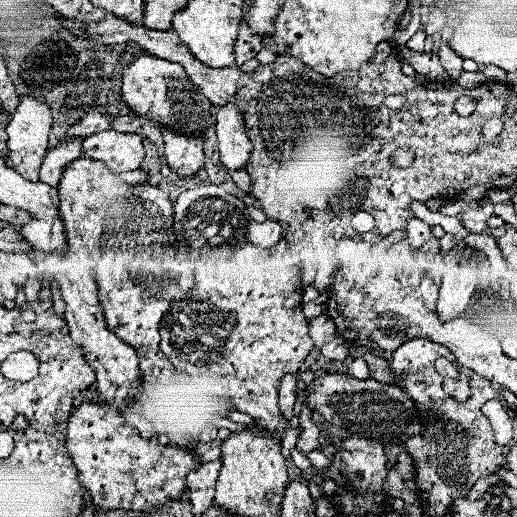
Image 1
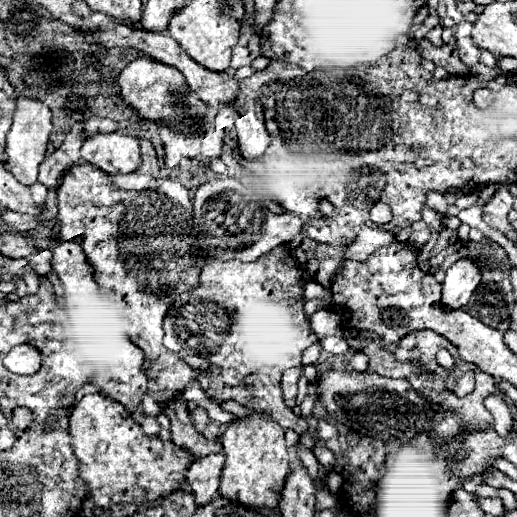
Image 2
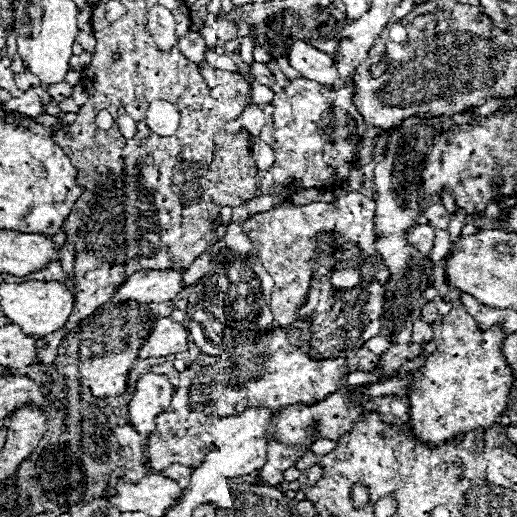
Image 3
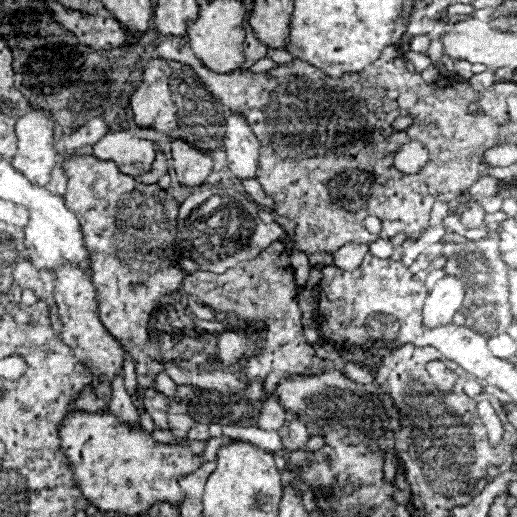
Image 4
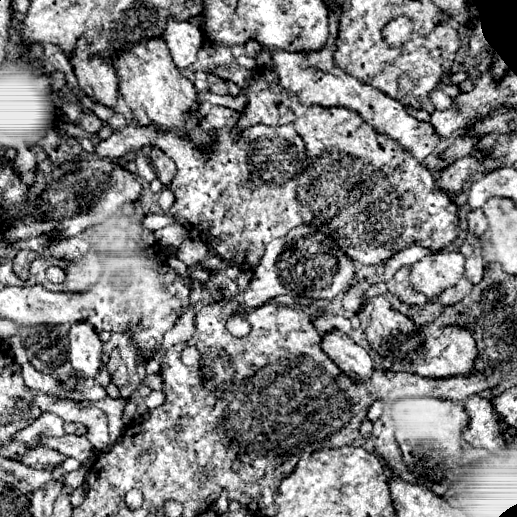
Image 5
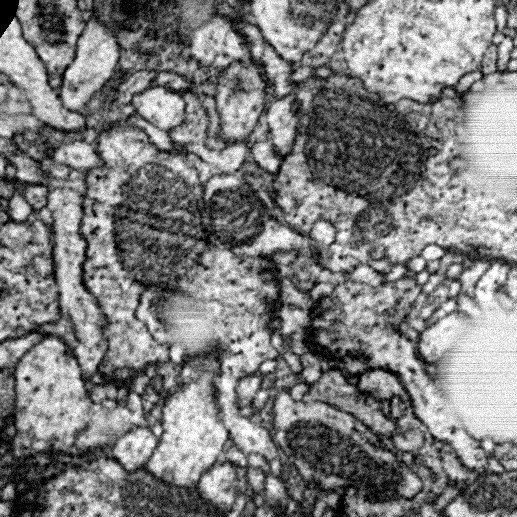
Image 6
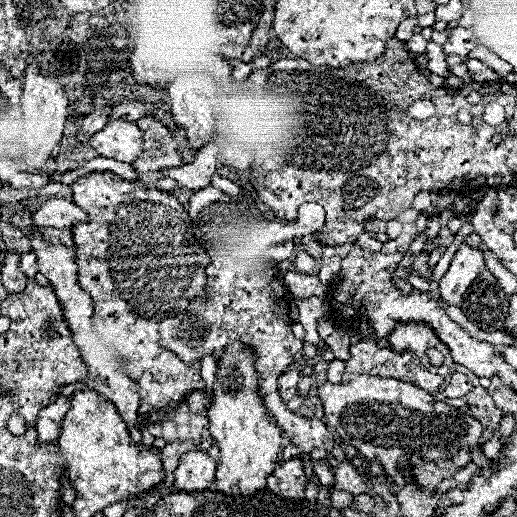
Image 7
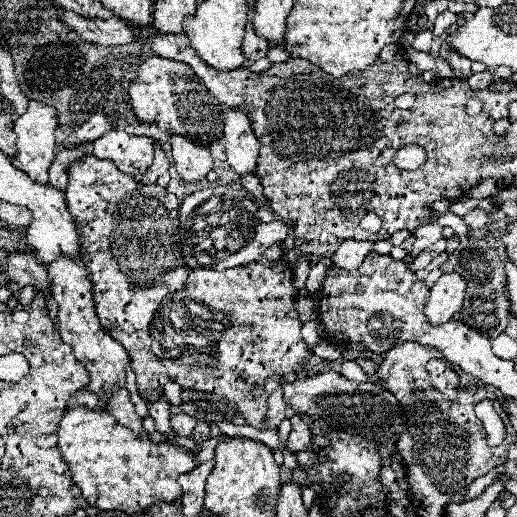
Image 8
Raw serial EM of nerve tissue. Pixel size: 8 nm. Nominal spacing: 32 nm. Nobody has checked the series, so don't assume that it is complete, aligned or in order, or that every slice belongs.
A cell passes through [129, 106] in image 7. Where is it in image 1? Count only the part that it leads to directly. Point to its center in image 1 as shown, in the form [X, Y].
[94, 122]

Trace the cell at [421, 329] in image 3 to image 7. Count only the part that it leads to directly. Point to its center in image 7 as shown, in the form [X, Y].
[198, 423]

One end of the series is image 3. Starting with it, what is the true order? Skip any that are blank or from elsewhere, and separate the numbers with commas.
3, 4, 8, 1, 2, 5, 6, 7

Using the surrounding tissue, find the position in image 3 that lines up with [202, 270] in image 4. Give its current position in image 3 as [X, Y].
[269, 300]

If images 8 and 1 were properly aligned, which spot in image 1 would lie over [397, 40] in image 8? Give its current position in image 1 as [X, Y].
[389, 40]

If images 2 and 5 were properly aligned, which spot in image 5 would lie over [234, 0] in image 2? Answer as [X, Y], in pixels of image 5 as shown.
[422, 467]

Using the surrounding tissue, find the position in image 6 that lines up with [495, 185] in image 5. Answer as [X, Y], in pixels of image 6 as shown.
[55, 117]

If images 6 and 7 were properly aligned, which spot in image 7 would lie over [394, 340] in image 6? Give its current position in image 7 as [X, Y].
[412, 296]

